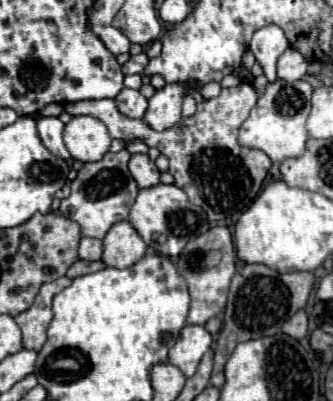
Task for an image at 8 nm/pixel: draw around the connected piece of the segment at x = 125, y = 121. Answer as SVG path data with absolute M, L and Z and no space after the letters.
M243 80L235 88L223 88L217 98L209 98L197 104L197 112L191 118L181 118L173 128L165 132L157 132L149 128L143 120L127 118L125 114L117 112L115 100L83 100L65 104L65 112L71 116L95 116L107 128L111 138L121 138L123 142L129 140L143 140L149 148L157 148L163 156L169 158L169 172L175 178L175 186L183 188L189 200L203 208L211 222L227 220L235 212L245 212L259 194L259 188L271 168L271 160L261 150L243 148L237 142L237 132L245 118L249 116L251 108L257 104L259 92L253 88L251 82Z

